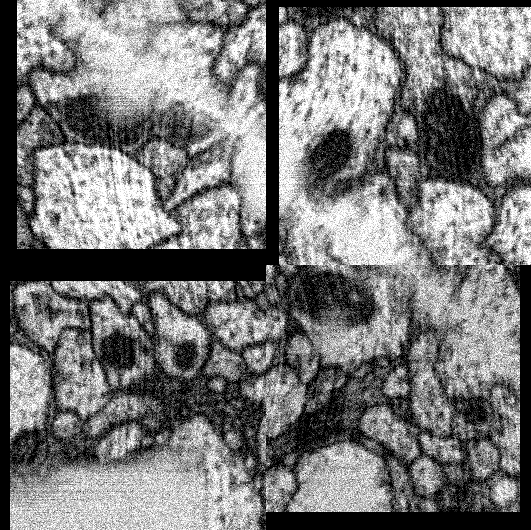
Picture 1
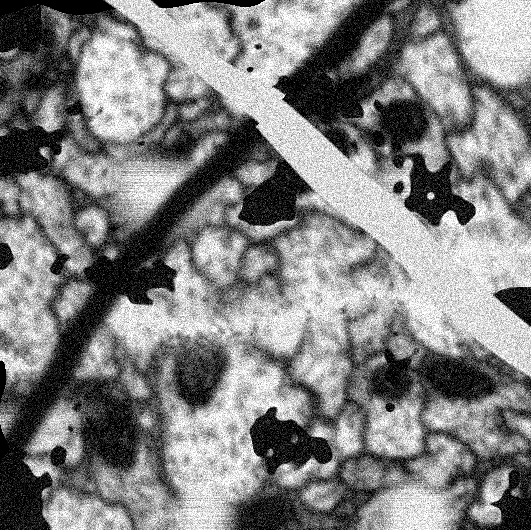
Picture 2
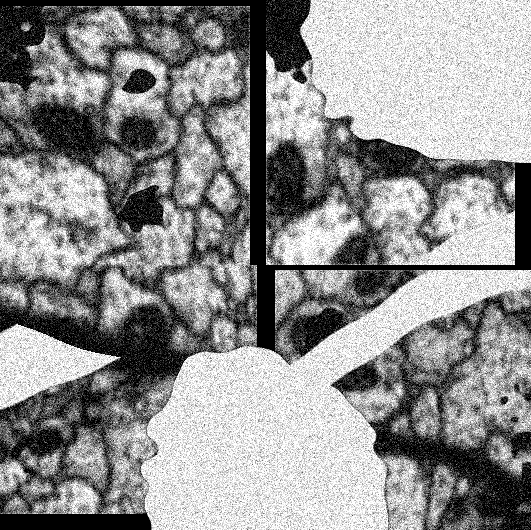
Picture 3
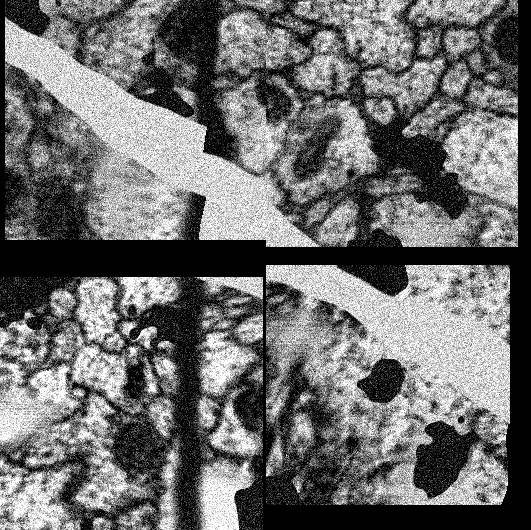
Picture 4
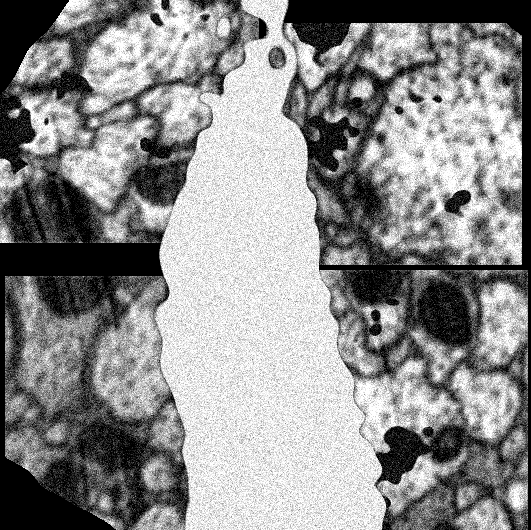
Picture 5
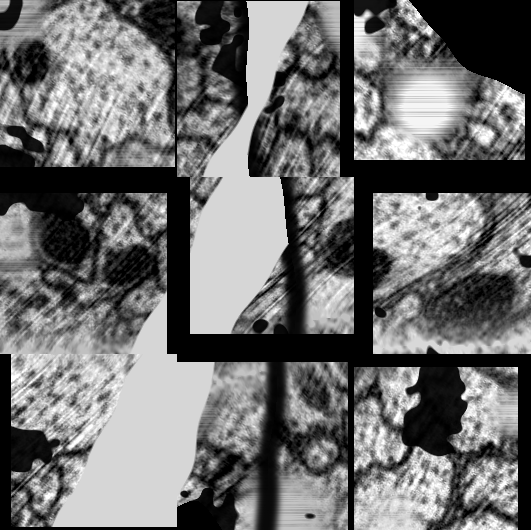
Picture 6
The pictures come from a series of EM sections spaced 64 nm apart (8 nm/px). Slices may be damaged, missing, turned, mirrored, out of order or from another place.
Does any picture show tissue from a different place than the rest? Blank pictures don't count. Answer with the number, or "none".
none

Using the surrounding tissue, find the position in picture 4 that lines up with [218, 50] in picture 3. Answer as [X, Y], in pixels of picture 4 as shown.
[73, 296]

